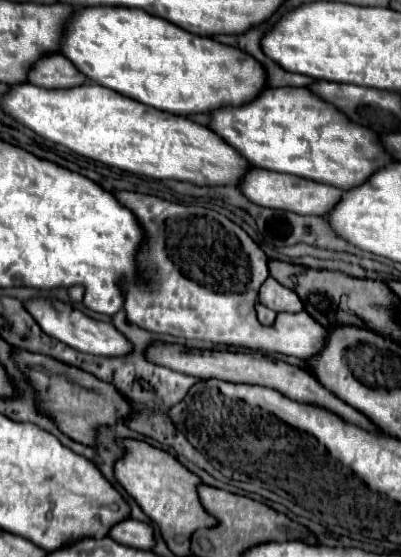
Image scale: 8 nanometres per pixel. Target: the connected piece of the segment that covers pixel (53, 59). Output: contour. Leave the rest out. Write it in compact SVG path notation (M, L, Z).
M46 53L42 55L28 71L28 83L46 87L46 89L62 89L76 87L84 83L86 77L62 55Z

